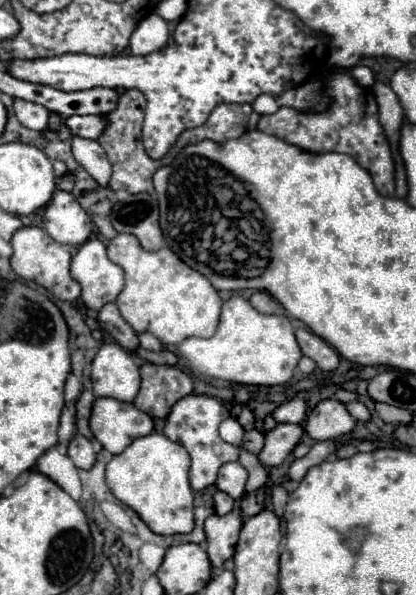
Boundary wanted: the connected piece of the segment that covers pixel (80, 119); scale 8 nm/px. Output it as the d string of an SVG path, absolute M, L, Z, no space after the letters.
M70 116L66 118L66 126L74 136L96 140L106 122L102 122L102 116Z

